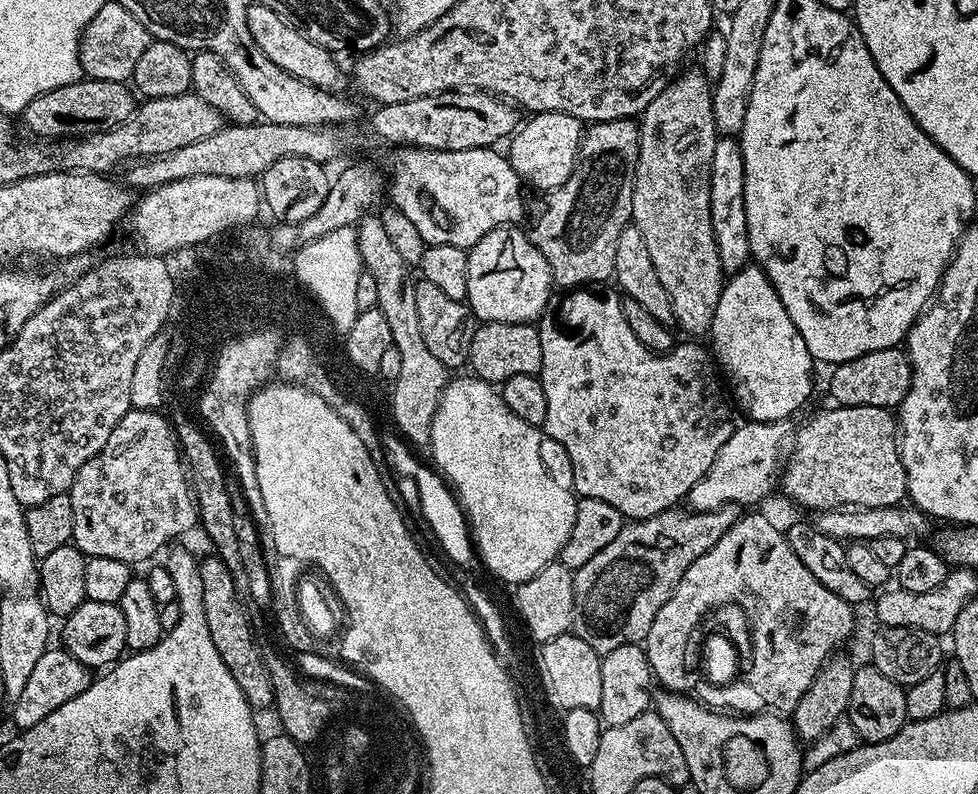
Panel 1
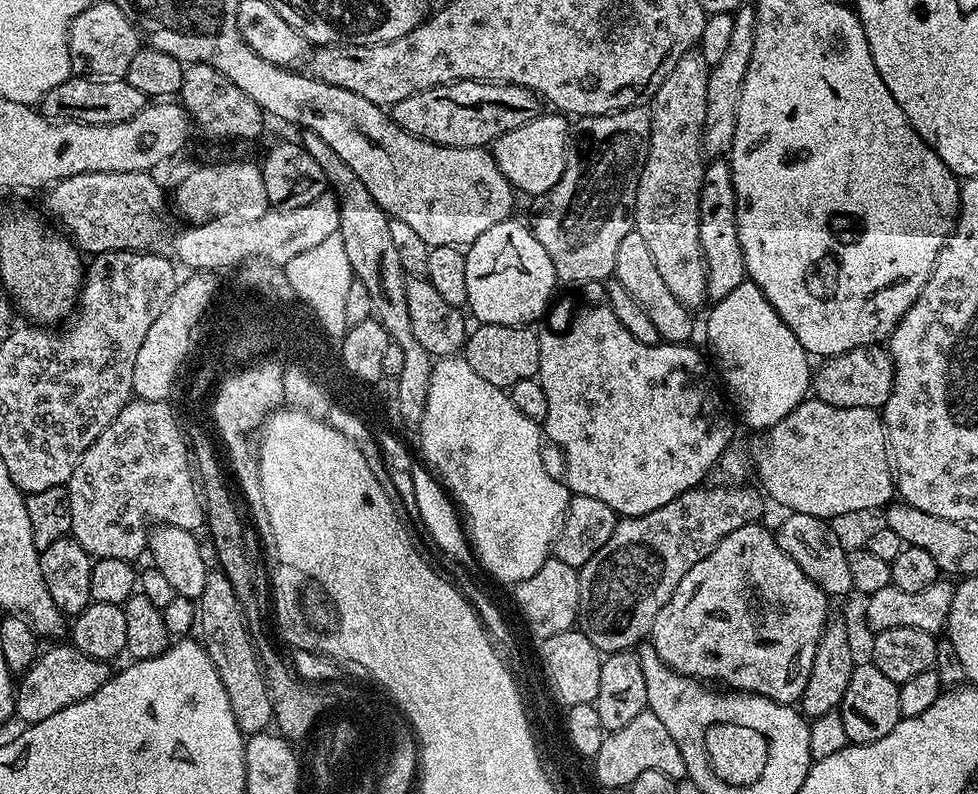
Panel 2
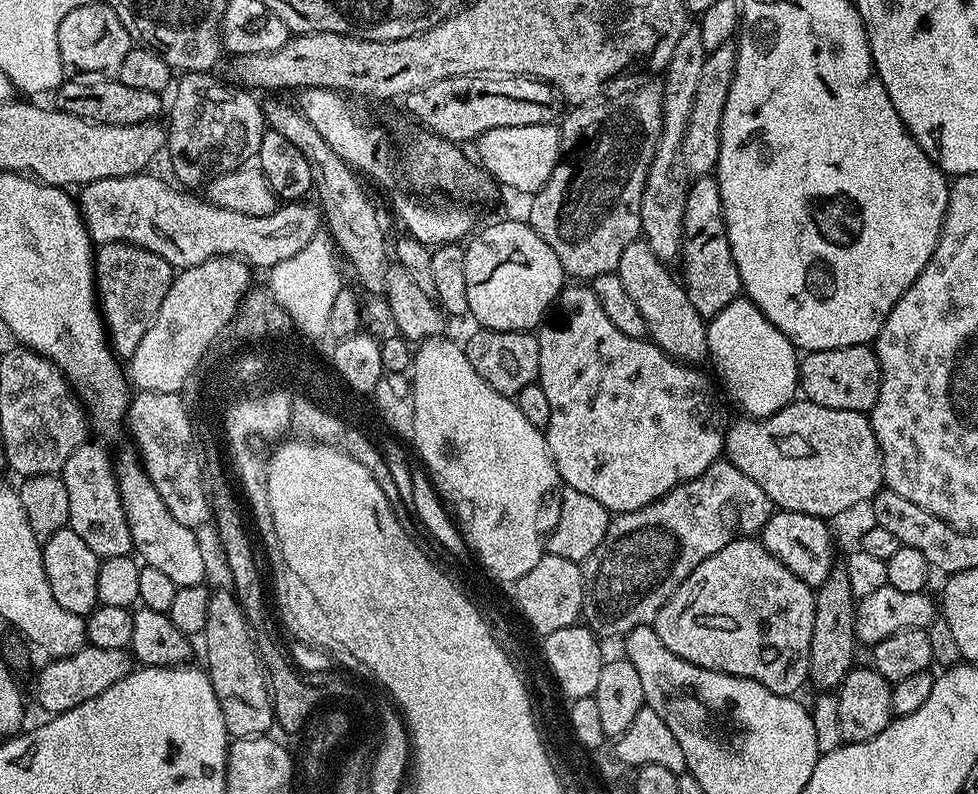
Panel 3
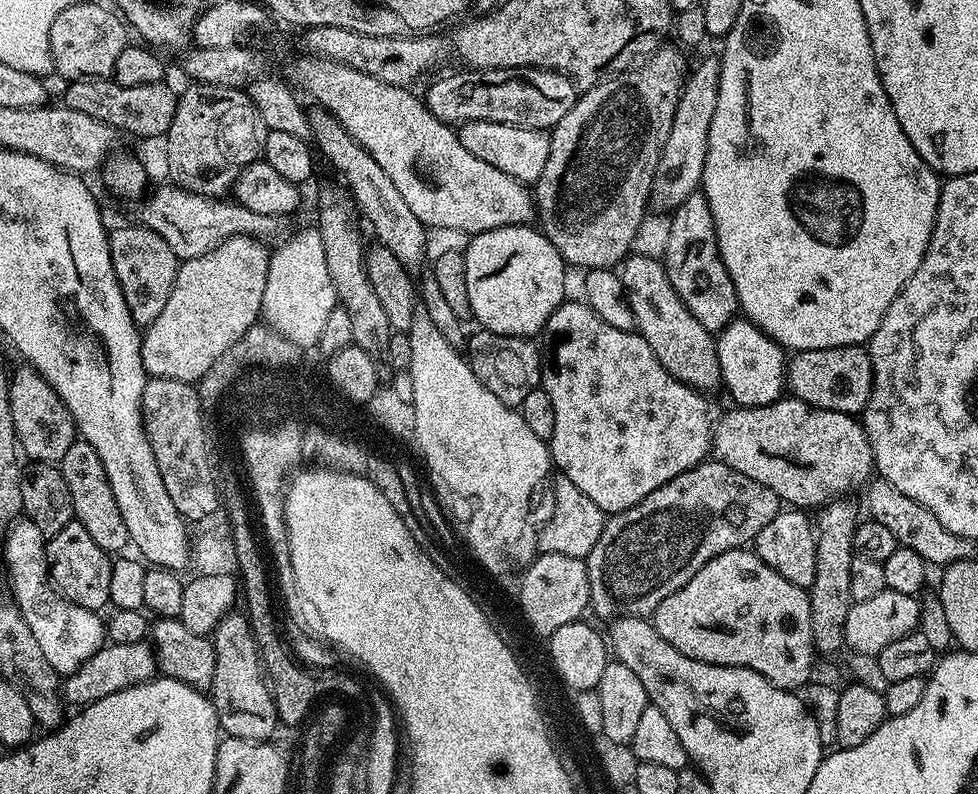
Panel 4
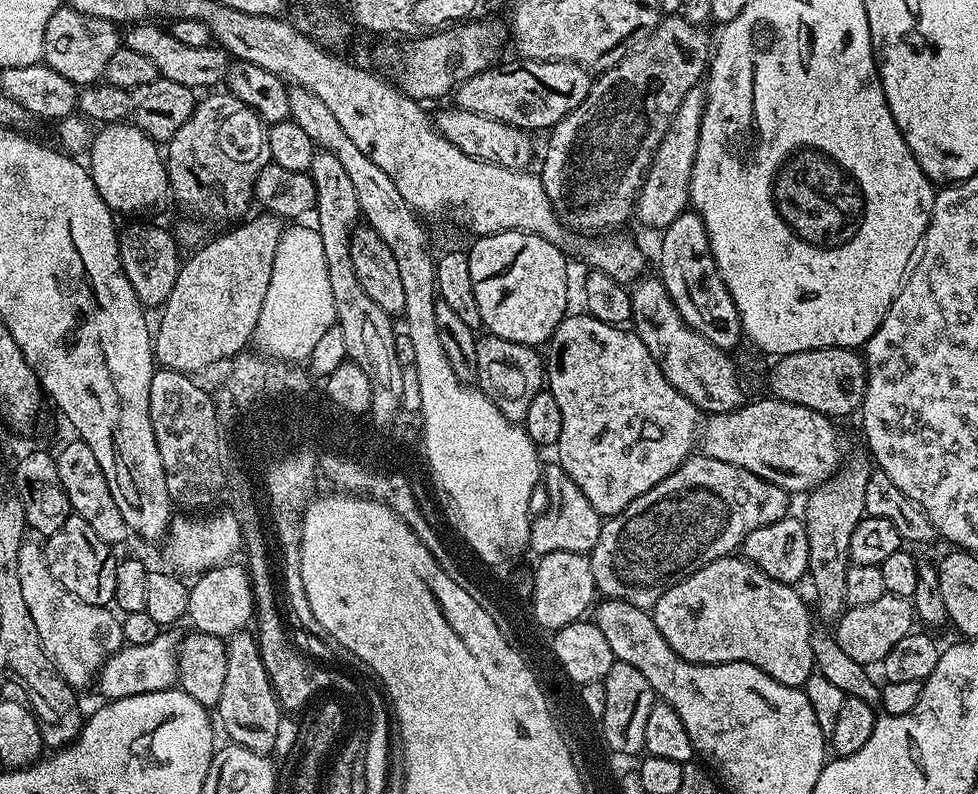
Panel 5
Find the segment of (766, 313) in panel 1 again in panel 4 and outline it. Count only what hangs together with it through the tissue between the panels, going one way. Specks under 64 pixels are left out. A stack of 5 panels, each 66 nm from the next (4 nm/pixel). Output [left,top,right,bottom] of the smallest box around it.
[716,318,786,408]

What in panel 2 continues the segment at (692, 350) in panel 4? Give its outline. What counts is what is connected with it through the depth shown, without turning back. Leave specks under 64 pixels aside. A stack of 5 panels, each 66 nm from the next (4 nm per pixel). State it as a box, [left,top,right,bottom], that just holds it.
[614,230,692,344]

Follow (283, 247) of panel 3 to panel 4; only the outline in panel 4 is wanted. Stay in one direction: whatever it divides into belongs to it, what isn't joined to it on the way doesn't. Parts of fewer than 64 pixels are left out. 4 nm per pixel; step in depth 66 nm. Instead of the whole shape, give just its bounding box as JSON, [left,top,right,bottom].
[138,187,289,261]

